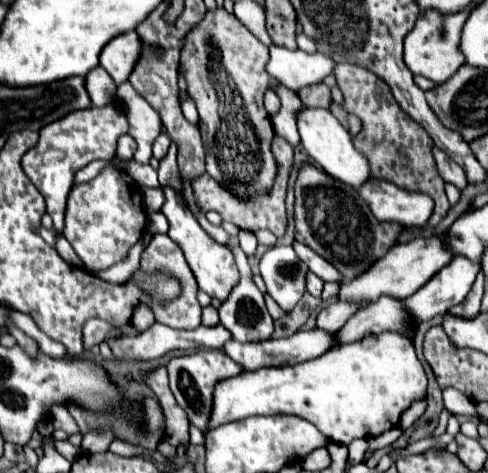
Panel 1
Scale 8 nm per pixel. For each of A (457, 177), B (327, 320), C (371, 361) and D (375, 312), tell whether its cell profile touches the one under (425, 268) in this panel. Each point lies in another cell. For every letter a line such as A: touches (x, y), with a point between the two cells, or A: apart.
A: apart
B: touches (349, 302)
C: apart
D: touches (382, 296)

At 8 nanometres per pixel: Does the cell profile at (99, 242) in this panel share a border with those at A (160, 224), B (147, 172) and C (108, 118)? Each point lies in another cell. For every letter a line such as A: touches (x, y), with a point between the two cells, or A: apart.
A: touches (147, 222)
B: touches (133, 178)
C: touches (65, 209)

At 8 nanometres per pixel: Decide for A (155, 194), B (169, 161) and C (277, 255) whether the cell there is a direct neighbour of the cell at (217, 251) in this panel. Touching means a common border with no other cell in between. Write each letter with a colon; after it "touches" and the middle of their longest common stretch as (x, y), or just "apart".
A: touches (164, 199)
B: touches (172, 187)
C: apart

